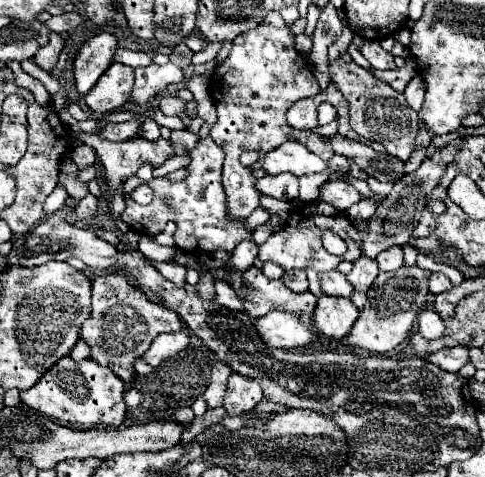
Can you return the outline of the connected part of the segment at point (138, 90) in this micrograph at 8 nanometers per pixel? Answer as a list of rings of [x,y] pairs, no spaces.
[[[167,62],[165,66],[155,66],[155,64],[141,66],[141,68],[135,68],[133,72],[135,72],[135,88],[133,88],[131,100],[137,106],[143,106],[155,96],[159,96],[169,84],[181,82],[181,76],[183,76],[183,70],[173,62]]]

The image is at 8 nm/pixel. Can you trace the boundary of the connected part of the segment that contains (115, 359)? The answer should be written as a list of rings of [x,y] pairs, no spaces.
[[[103,274],[93,280],[93,310],[87,322],[83,322],[79,338],[89,344],[91,360],[111,368],[121,380],[135,378],[133,360],[141,358],[157,334],[181,330],[181,318],[177,312],[167,310],[161,304],[149,302],[141,290],[133,288],[123,274]]]

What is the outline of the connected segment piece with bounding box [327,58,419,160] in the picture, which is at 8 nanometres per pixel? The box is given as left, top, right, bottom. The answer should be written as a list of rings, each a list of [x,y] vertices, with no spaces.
[[[327,60],[329,66],[329,78],[335,84],[335,88],[345,96],[349,102],[349,124],[351,128],[367,138],[381,142],[389,154],[403,160],[409,158],[413,152],[413,140],[419,130],[419,118],[417,112],[407,104],[405,96],[397,90],[393,90],[387,82],[381,82],[369,70],[357,66],[355,62],[343,62],[339,60]]]

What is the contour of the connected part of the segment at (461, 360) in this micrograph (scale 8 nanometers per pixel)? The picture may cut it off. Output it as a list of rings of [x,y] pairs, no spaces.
[[[453,346],[453,348],[443,348],[435,354],[431,354],[427,358],[427,362],[439,366],[441,370],[447,370],[447,372],[457,372],[465,362],[469,362],[469,356],[467,356],[467,346]]]

